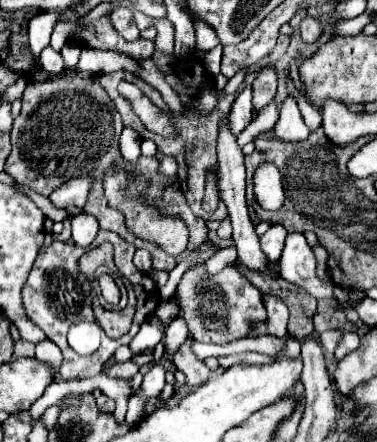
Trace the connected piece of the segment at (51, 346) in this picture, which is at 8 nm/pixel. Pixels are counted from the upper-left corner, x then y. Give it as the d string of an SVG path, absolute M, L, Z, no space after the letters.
M50 341L38 343L38 345L36 345L36 359L42 361L42 363L46 363L46 365L52 369L56 381L60 379L58 371L60 371L60 365L62 365L62 351L58 349L56 343L50 343Z

